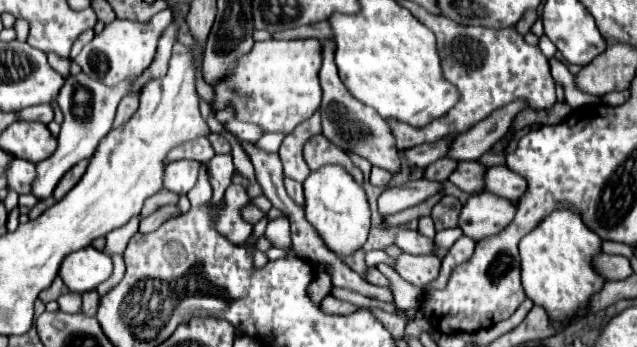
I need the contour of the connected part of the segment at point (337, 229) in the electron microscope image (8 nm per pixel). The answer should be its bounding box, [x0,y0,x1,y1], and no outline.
[304,164,370,254]

